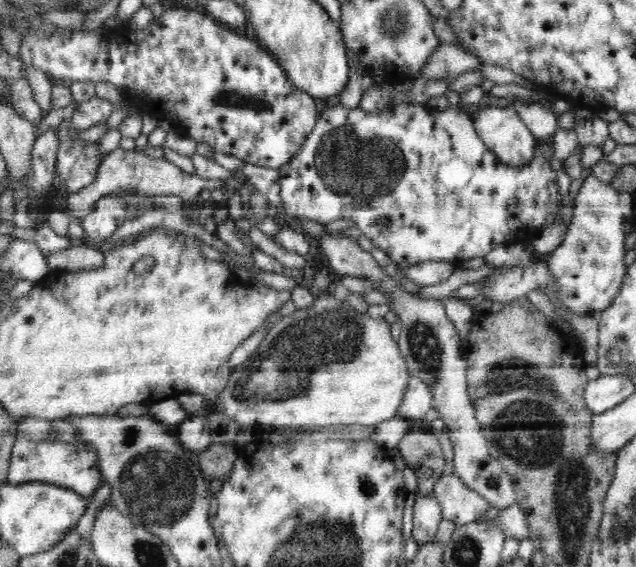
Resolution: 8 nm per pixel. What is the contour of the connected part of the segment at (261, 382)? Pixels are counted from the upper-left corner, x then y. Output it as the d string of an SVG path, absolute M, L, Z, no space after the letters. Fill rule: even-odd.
M340 294L316 296L310 308L296 310L275 321L251 357L229 377L227 387L212 405L226 413L243 429L280 432L288 427L295 431L326 430L332 425L363 424L375 426L398 415L402 396L410 381L408 364L399 344L390 335L390 324L384 318L357 314L340 298Z

